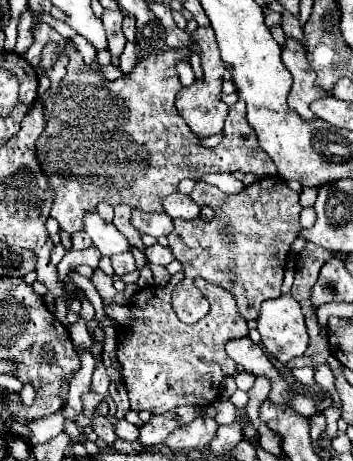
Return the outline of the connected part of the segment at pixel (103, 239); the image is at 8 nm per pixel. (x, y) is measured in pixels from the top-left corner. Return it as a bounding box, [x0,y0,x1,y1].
[82,209,128,257]

